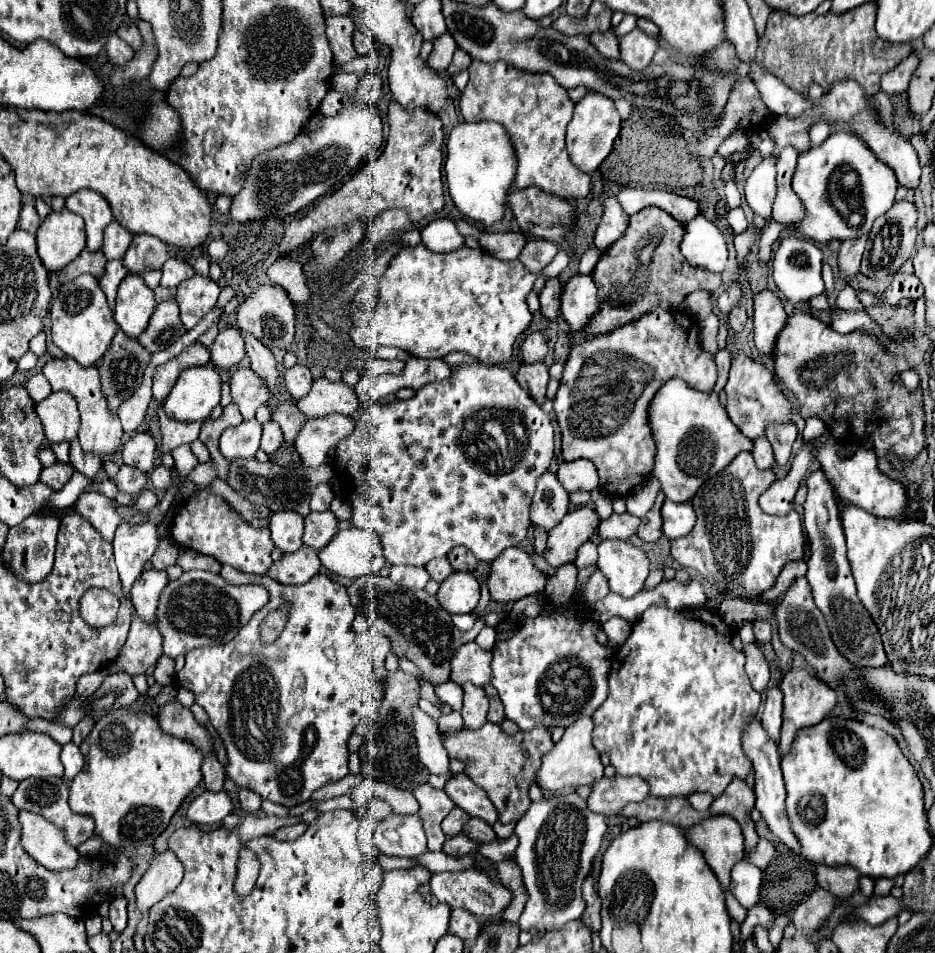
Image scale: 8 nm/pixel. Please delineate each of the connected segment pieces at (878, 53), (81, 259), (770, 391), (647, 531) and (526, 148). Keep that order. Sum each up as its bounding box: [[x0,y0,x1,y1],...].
[[760,2,912,96],[58,248,108,284],[724,354,794,440],[638,492,666,542],[460,60,592,200]]

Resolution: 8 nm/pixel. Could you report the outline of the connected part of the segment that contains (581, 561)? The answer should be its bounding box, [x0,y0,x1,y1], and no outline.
[574,542,598,568]

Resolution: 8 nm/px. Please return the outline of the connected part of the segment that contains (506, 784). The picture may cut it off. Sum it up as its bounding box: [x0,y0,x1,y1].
[442,722,554,824]

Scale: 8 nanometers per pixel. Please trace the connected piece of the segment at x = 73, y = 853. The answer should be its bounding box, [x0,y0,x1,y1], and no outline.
[20,812,80,870]

